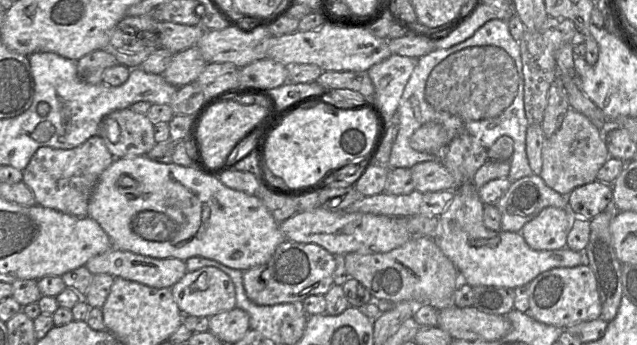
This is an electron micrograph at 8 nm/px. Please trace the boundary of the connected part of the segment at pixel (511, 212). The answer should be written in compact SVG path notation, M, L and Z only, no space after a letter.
M532 174L513 181L495 205L501 214L501 230L520 232L527 222L536 217L546 207L568 209L568 195L561 195L550 188L540 175Z

